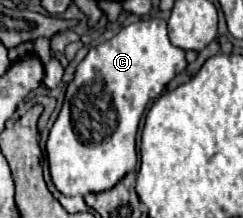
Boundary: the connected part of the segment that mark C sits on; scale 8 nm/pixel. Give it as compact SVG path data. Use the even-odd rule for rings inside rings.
M164 19L132 23L110 41L90 49L66 89L62 111L46 143L56 189L68 197L106 191L132 171L136 167L136 133L142 113L164 91L166 83L184 69L184 51L170 43ZM104 83L112 97L104 99Z

